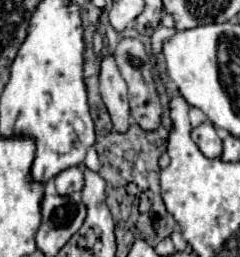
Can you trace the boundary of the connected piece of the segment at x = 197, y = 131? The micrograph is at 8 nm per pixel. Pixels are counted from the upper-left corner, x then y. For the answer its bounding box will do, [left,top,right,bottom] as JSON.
[192,123,222,159]

